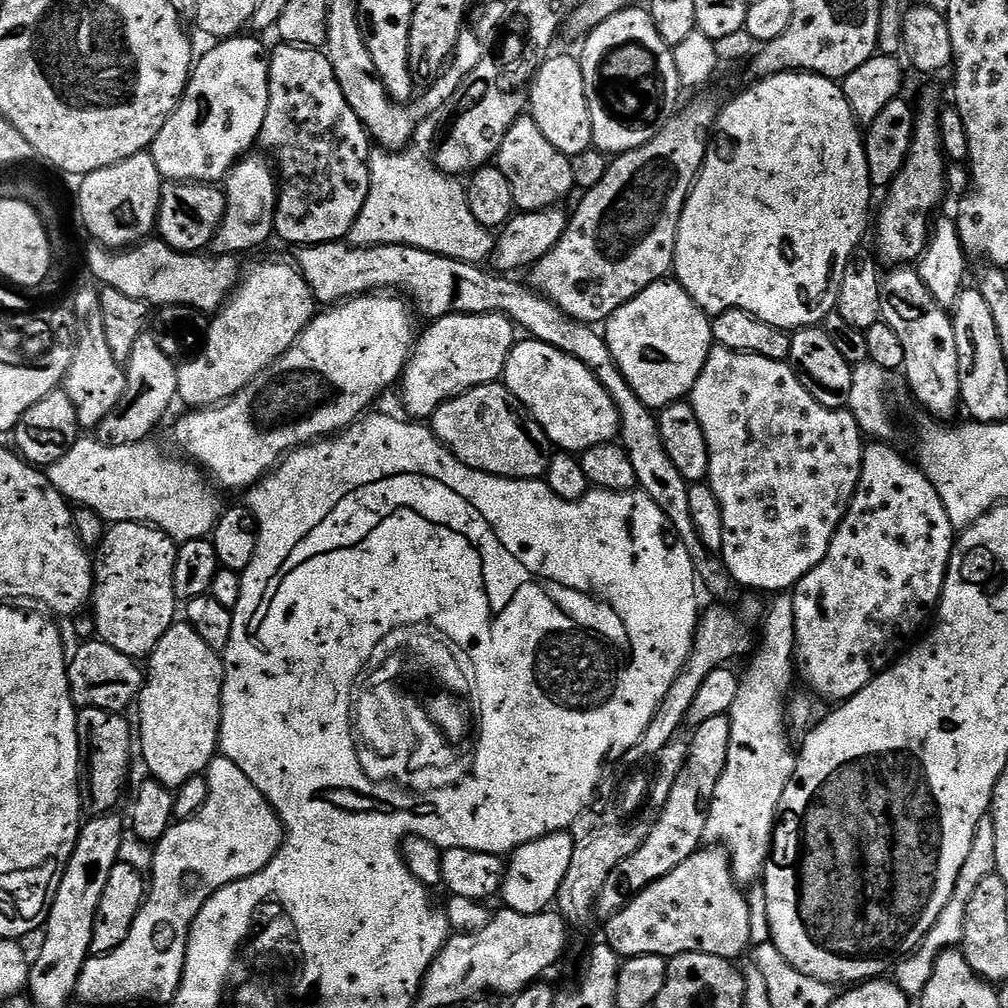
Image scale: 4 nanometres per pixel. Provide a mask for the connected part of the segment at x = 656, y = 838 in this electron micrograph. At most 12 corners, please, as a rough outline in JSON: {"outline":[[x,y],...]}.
{"outline":[[727,715],[691,729],[650,834],[618,862],[601,917],[699,852],[726,770]]}

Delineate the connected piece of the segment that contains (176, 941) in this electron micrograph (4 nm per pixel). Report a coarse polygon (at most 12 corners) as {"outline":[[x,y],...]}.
{"outline":[[218,754],[208,797],[156,841],[143,906],[89,955],[88,1004],[171,1005],[188,929],[284,843],[280,815]]}

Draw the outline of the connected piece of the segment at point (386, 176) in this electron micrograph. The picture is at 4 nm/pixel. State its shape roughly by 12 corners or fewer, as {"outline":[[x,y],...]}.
{"outline":[[409,146],[369,155],[353,247],[480,264],[457,177]]}

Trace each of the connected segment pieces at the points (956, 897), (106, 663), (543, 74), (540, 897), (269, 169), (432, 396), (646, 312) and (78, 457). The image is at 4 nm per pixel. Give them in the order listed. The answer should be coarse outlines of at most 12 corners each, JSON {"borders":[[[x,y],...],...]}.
{"borders":[[[981,827],[954,892],[894,982],[920,995],[940,953],[963,943],[966,906],[995,873],[996,839]],[[92,638],[68,660],[77,709],[123,713],[145,673]],[[575,55],[537,67],[530,115],[554,150],[592,148],[590,106]],[[568,830],[507,857],[503,907],[537,916],[555,901],[576,845]],[[263,155],[228,171],[218,256],[274,236],[278,180]],[[452,313],[419,333],[398,381],[409,417],[497,383],[518,329]],[[668,278],[602,335],[653,410],[691,393],[712,321]],[[92,438],[47,465],[65,500],[109,525],[185,539],[221,507],[195,463],[153,442]]]}

